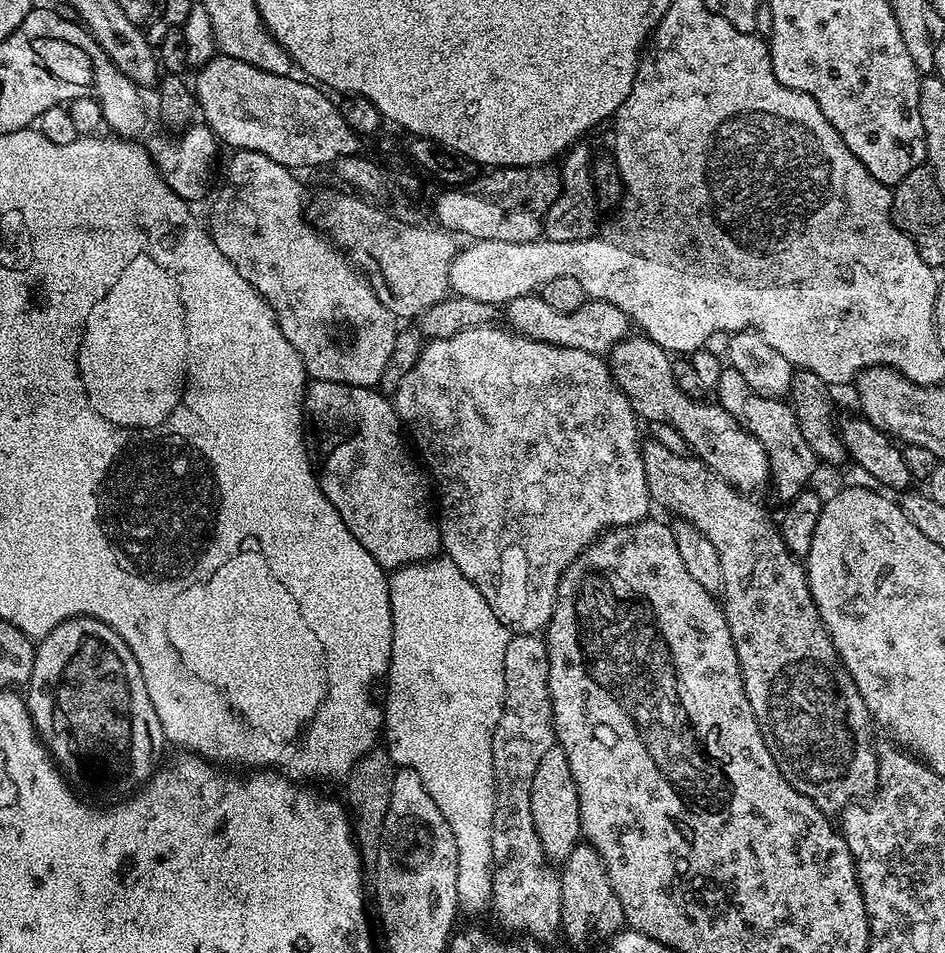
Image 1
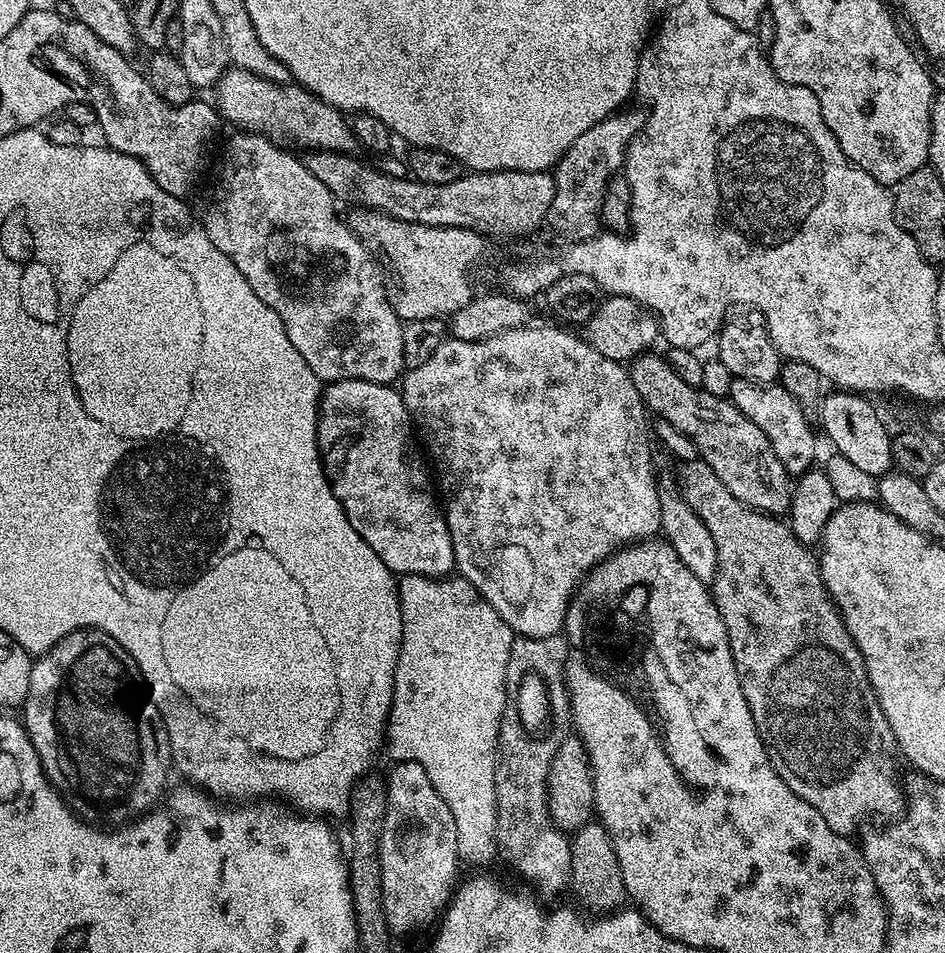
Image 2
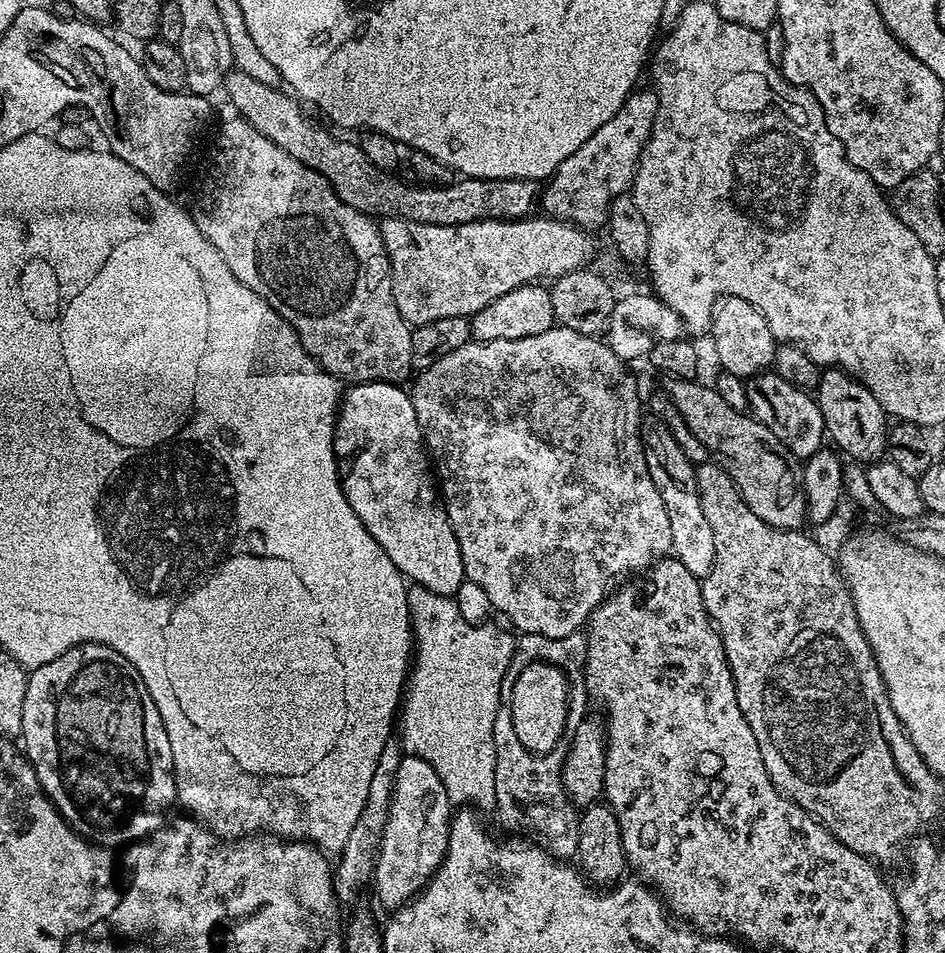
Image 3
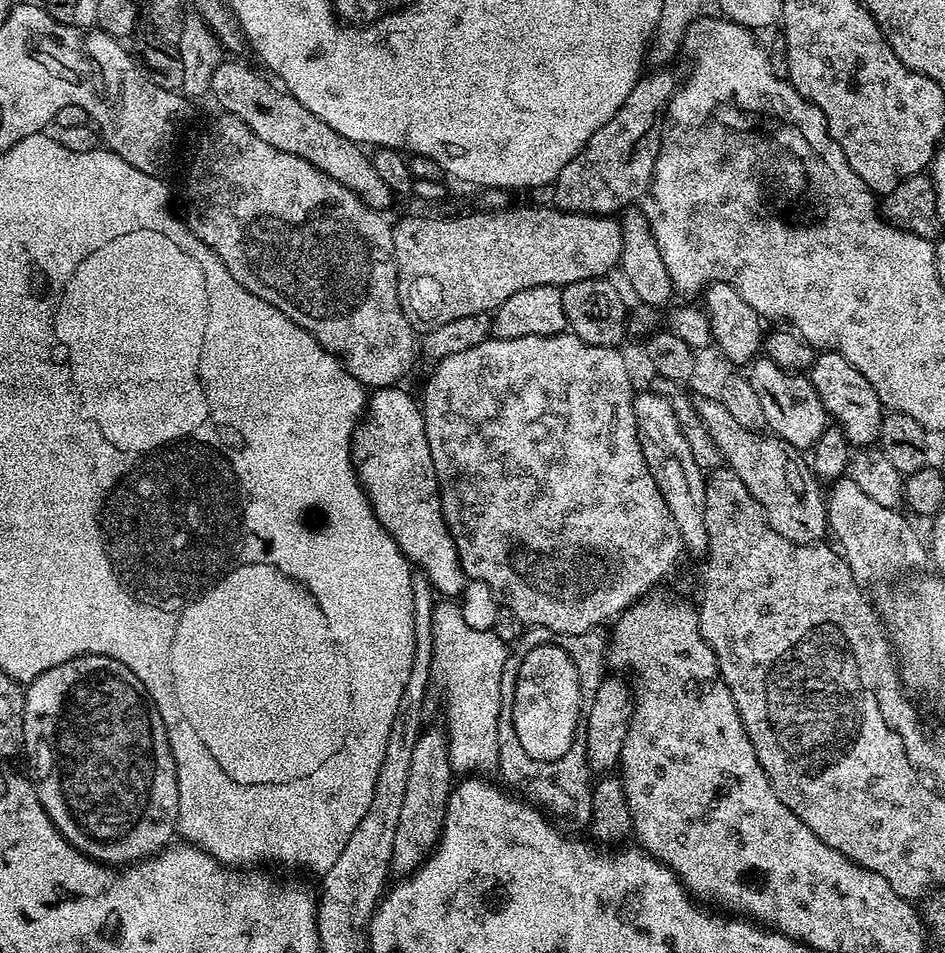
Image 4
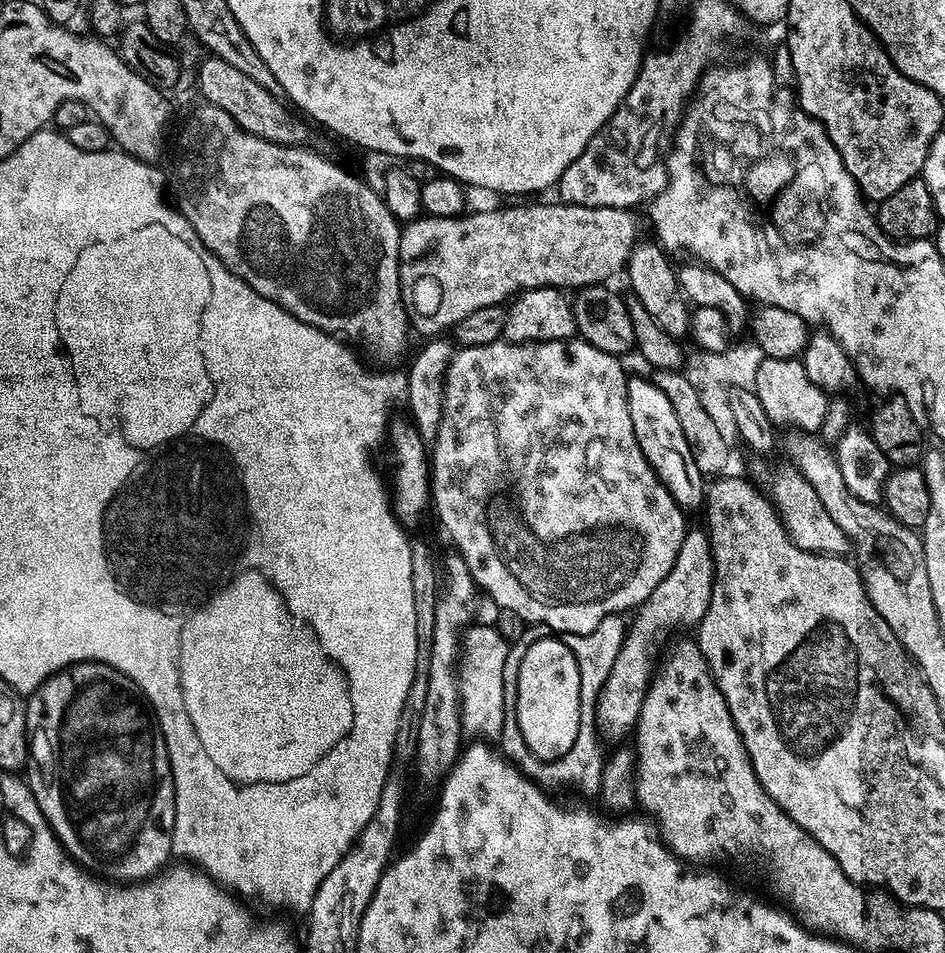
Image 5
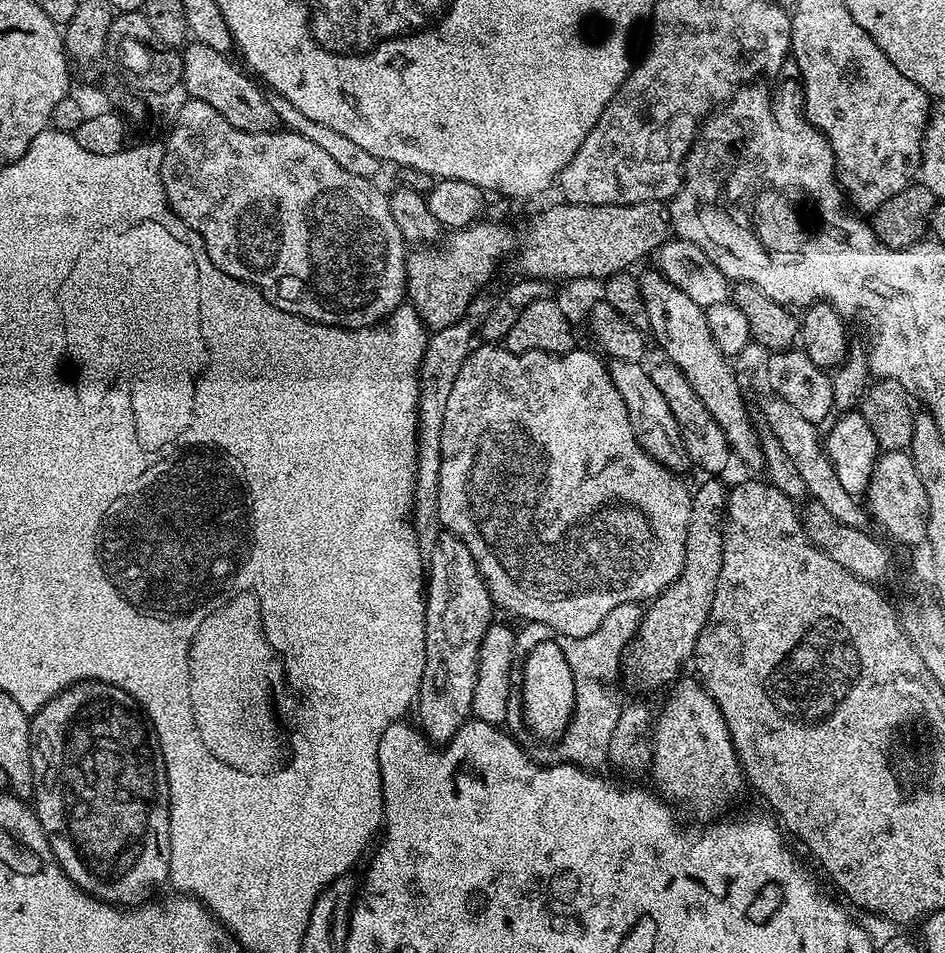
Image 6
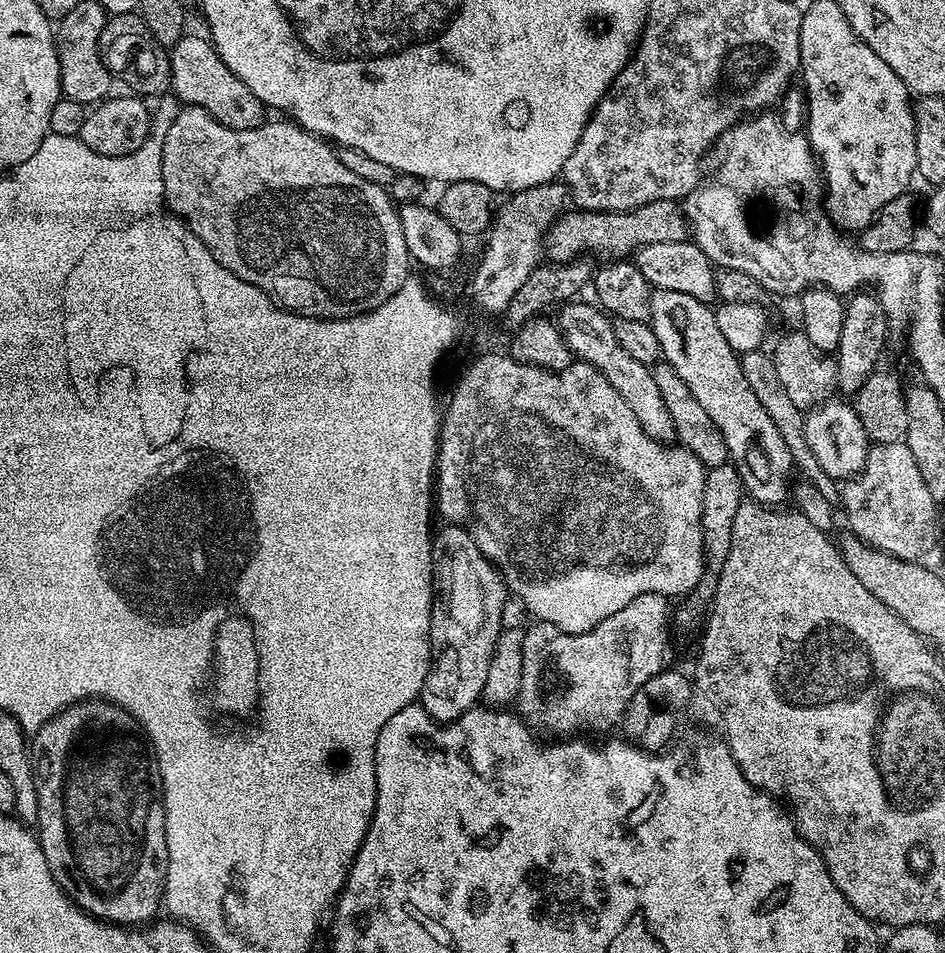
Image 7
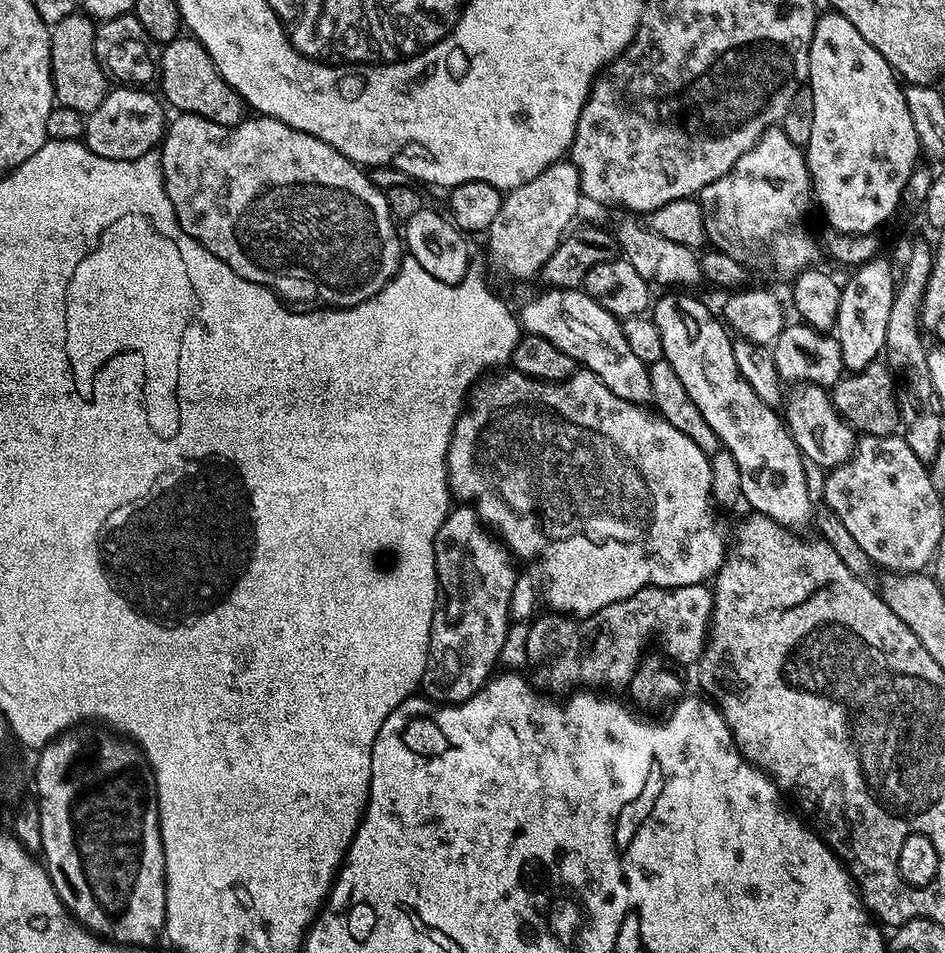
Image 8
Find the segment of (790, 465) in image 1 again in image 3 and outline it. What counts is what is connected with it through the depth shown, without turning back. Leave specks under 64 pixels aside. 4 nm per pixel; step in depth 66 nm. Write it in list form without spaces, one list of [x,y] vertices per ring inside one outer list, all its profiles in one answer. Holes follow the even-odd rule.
[[[765,370],[758,376],[747,377],[744,388],[751,415],[755,416],[762,426],[766,426],[770,434],[778,437],[781,445],[793,457],[796,455],[807,458],[822,448],[826,440],[824,419],[815,399],[805,389],[780,378],[773,370]]]

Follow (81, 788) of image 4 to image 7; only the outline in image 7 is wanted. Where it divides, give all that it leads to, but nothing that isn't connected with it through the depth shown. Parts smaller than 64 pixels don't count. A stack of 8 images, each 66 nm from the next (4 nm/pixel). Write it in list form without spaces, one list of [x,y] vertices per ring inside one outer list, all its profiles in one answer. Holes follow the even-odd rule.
[[[85,698],[64,708],[50,722],[41,726],[34,740],[40,743],[40,760],[35,761],[36,789],[38,790],[38,839],[46,854],[46,862],[58,882],[58,886],[77,904],[83,912],[89,912],[97,920],[107,920],[110,924],[121,926],[144,926],[157,919],[164,899],[164,879],[168,873],[166,854],[166,818],[164,817],[164,791],[162,774],[156,761],[156,753],[144,735],[144,729],[136,722],[136,717],[117,704],[99,698]]]

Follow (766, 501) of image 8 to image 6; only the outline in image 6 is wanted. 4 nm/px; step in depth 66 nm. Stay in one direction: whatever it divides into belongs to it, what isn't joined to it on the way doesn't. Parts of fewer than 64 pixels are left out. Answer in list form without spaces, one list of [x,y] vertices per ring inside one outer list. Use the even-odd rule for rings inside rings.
[[[649,270],[639,273],[642,302],[646,302],[646,314],[650,318],[650,336],[660,343],[665,352],[667,363],[678,366],[682,374],[694,386],[694,394],[702,398],[702,406],[714,414],[714,422],[722,426],[728,444],[732,447],[733,457],[737,461],[749,464],[752,468],[763,465],[763,446],[761,433],[756,433],[752,420],[748,417],[748,404],[740,393],[740,384],[732,373],[729,361],[712,337],[710,326],[707,325],[705,309],[692,301],[683,290],[678,290],[674,282],[670,282],[661,272]]]

